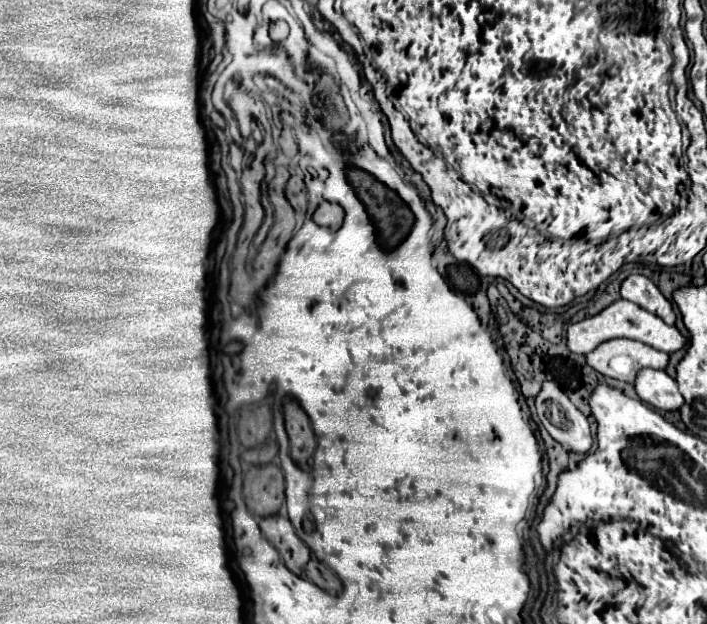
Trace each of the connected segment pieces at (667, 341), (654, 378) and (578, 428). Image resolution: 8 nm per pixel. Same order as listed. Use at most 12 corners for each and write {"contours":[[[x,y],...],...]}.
{"contours":[[[625,299],[567,329],[573,353],[617,337],[665,353],[687,345],[677,327]],[[641,371],[639,399],[655,409],[683,405],[675,379],[665,371]],[[543,383],[537,415],[577,455],[593,447],[589,421],[557,387]]]}

